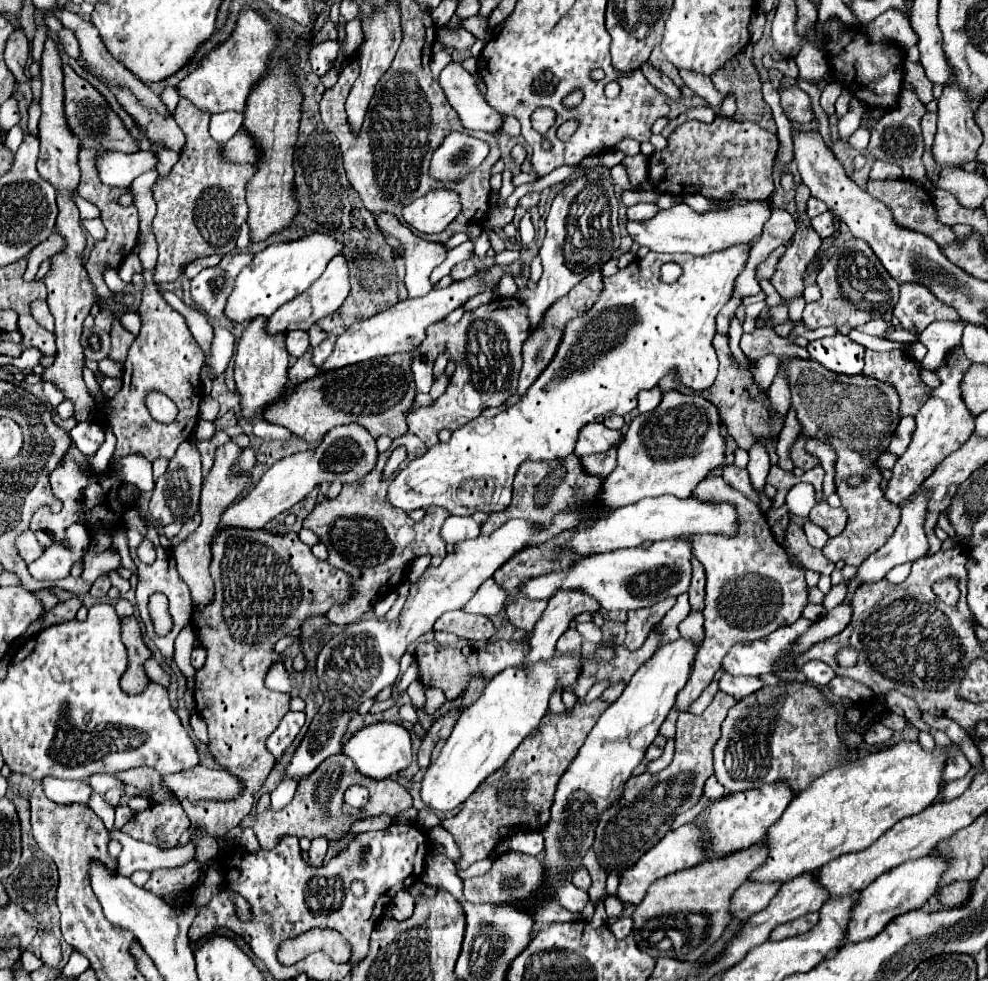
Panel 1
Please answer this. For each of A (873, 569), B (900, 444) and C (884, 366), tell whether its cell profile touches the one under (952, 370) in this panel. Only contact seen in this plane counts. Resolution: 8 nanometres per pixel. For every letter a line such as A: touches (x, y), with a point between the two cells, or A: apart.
A: touches (911, 495)
B: touches (911, 436)
C: touches (923, 404)

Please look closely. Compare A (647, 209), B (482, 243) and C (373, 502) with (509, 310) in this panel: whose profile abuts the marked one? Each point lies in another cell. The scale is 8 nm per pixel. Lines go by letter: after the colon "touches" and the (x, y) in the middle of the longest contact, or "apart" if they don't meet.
A: apart
B: apart
C: touches (418, 438)

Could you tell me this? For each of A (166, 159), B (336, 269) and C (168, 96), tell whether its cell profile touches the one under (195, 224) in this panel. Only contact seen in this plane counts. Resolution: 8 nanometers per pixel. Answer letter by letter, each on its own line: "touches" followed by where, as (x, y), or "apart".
A: touches (171, 168)
B: apart
C: touches (176, 105)

